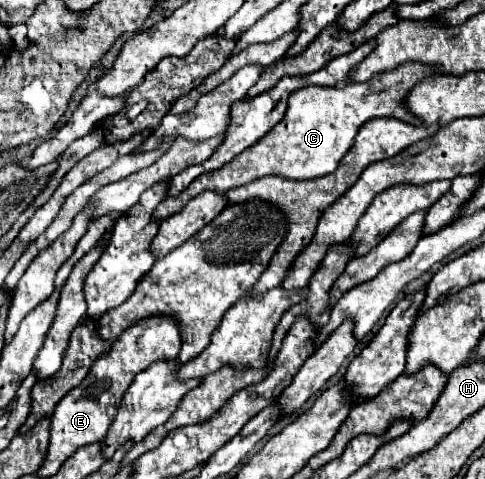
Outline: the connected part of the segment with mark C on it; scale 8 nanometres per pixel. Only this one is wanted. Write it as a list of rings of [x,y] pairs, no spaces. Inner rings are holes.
[[[402,65],[400,69],[388,71],[388,73],[378,73],[370,81],[364,83],[348,83],[344,87],[302,87],[300,91],[294,91],[288,97],[288,111],[284,119],[268,131],[264,139],[260,139],[256,145],[234,157],[230,163],[224,167],[202,173],[196,177],[180,197],[174,199],[164,199],[152,213],[152,221],[160,223],[162,219],[178,213],[184,209],[184,205],[194,199],[198,193],[204,191],[216,191],[216,193],[226,193],[228,189],[248,185],[256,179],[276,175],[282,179],[292,179],[292,181],[306,181],[306,179],[316,179],[324,177],[332,171],[338,169],[342,157],[348,153],[348,149],[354,143],[354,137],[362,123],[374,117],[394,117],[400,121],[406,121],[410,125],[420,125],[420,119],[410,115],[402,101],[408,95],[408,91],[422,81],[426,75],[430,75],[432,69],[426,65]]]

